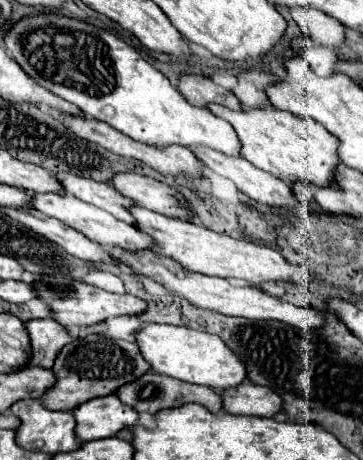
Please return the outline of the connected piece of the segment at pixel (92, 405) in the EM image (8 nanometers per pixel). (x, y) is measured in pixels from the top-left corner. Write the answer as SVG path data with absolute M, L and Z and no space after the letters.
M115 394L93 398L73 410L77 420L77 438L81 442L91 442L99 438L117 436L123 428L135 426L139 422L139 414L133 408L121 404Z

